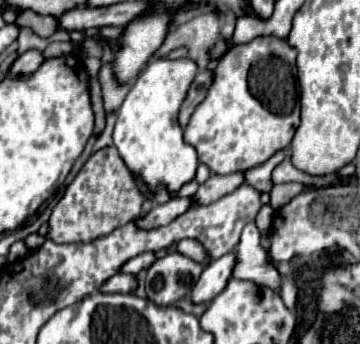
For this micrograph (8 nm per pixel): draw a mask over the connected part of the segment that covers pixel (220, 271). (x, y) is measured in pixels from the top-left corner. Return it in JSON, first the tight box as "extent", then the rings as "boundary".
{"extent":[190,251,236,303],"boundary":[[[230,251],[224,257],[214,259],[210,265],[204,267],[204,271],[202,271],[198,283],[194,285],[190,297],[196,303],[212,301],[226,287],[226,281],[230,281],[234,265],[236,265],[236,251]]]}

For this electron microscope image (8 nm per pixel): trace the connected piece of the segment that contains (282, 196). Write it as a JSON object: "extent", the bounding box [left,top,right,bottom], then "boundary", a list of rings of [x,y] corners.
{"extent":[270,183,302,209],"boundary":[[[280,183],[280,185],[272,185],[270,189],[270,205],[272,209],[280,209],[282,205],[290,203],[302,189],[294,189],[294,185],[290,183]]]}

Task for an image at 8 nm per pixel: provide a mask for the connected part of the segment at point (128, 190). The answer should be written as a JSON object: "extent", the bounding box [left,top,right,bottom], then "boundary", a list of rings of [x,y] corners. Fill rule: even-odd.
{"extent":[50,145,144,243],"boundary":[[[114,145],[94,153],[74,181],[68,185],[64,197],[58,201],[50,215],[50,233],[54,243],[88,243],[102,235],[112,233],[116,227],[126,225],[140,213],[144,195],[138,191],[134,177],[126,163],[120,159]]]}

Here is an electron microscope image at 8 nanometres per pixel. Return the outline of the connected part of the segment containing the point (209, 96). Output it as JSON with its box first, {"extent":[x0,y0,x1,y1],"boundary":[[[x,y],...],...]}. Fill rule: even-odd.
{"extent":[184,37,300,175],"boundary":[[[258,37],[250,43],[234,45],[222,55],[212,73],[212,85],[184,129],[184,141],[196,149],[200,163],[208,165],[216,175],[228,175],[262,165],[276,151],[290,145],[300,123],[300,103],[296,85],[296,49],[290,47],[288,41],[278,37]]]}

